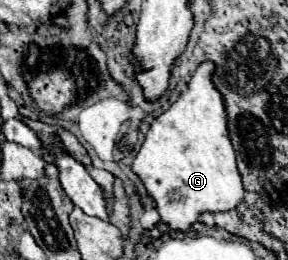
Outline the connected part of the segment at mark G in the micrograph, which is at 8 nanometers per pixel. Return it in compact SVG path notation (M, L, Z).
M203 62L195 70L179 100L155 118L131 166L169 230L187 232L201 214L233 210L243 200L243 184L227 134L223 98L211 86L213 70L211 62Z

